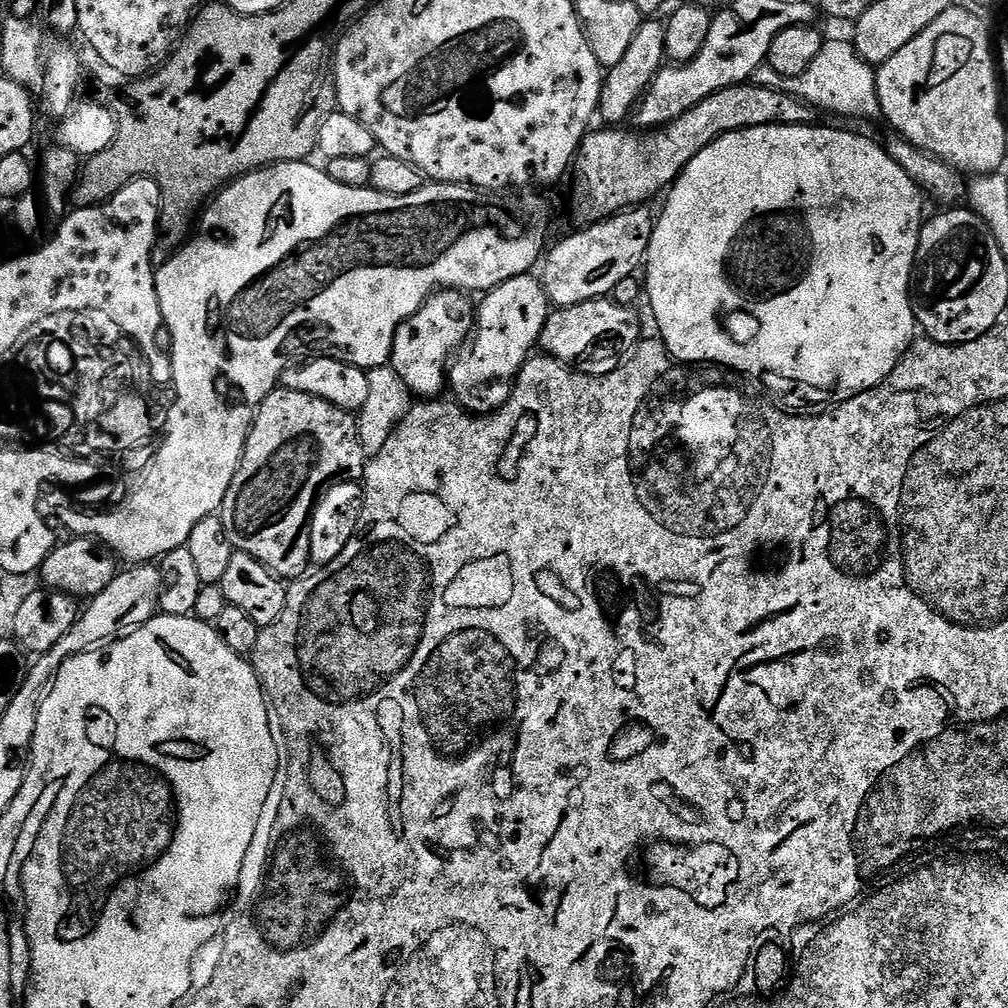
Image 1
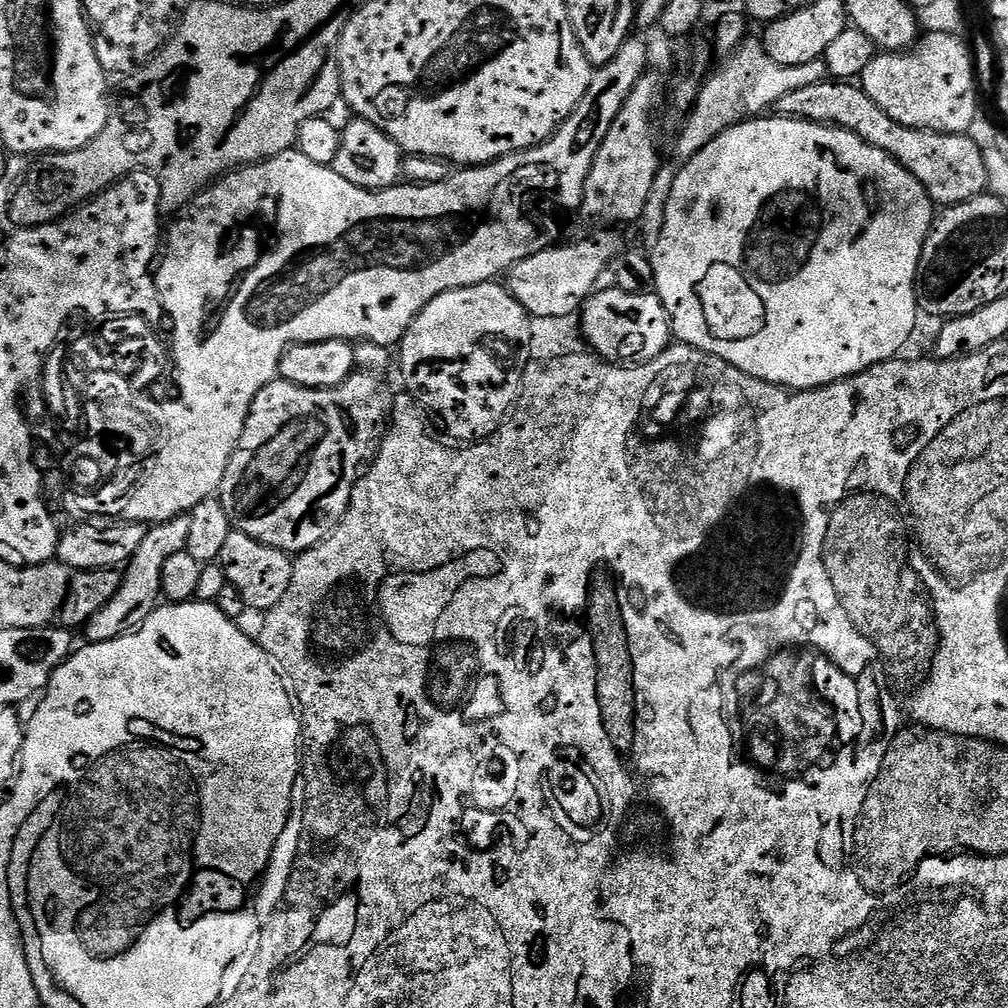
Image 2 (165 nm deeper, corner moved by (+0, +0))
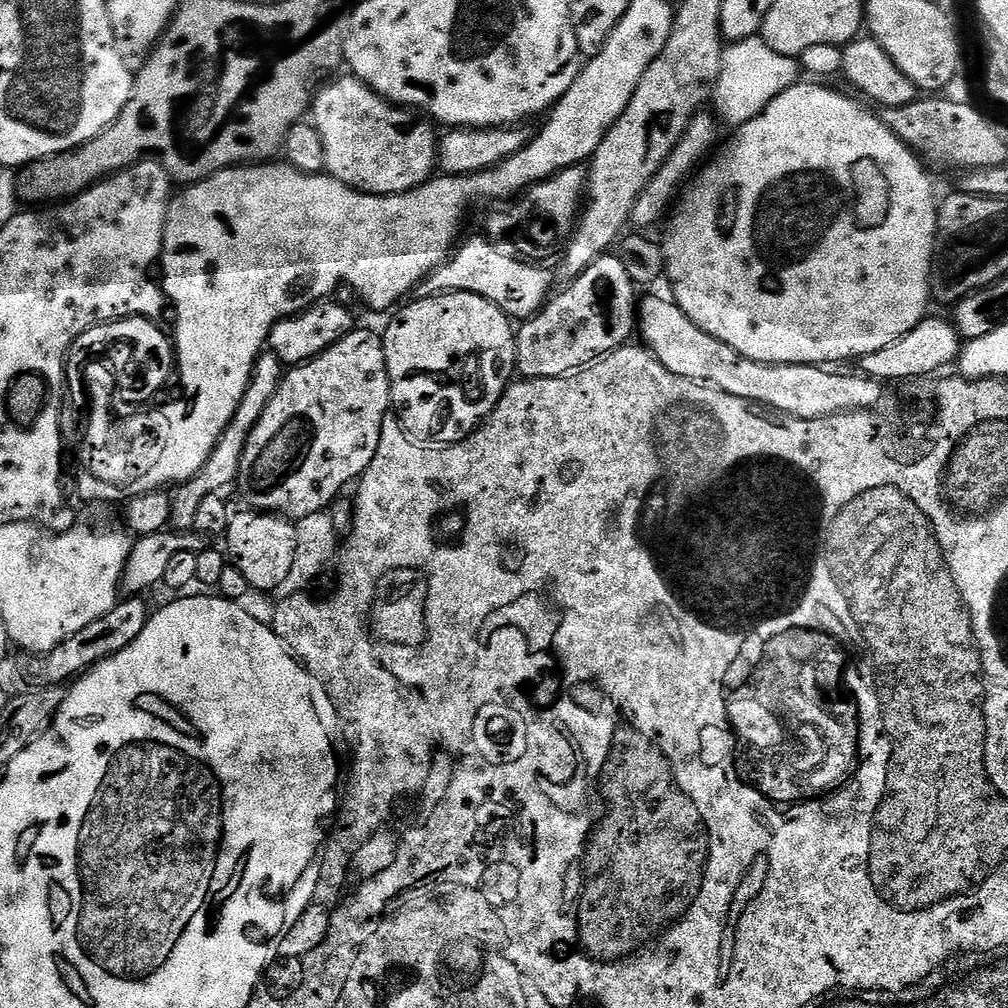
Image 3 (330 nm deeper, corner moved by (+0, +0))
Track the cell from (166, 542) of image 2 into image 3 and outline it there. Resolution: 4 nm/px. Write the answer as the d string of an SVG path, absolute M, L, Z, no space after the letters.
M271 354L261 355L260 359L256 361L256 369L252 371L252 382L249 384L246 394L234 414L234 418L226 426L224 433L218 438L218 442L214 446L206 466L202 466L202 470L198 470L198 474L193 480L188 480L185 484L179 485L171 493L172 518L170 524L175 531L193 531L194 517L199 504L202 502L202 498L217 495L221 490L224 490L220 488L226 487L227 484L229 486L235 485L246 442L250 438L258 418L262 418L262 410L266 410L270 398L274 398L276 388L280 385L281 379L282 365L280 359Z

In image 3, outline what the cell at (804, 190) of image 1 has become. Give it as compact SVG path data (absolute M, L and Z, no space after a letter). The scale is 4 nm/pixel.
M804 83L790 86L790 90L786 90L786 94L778 94L778 98L774 98L774 102L770 102L758 118L739 125L735 129L736 137L695 173L696 181L694 176L683 189L667 221L668 237L662 240L667 257L666 280L672 283L671 299L676 301L686 318L694 322L694 326L718 338L718 342L726 342L726 346L754 362L840 366L843 360L856 362L866 354L874 354L874 350L882 350L882 346L890 346L890 342L898 342L898 338L910 334L914 326L925 320L930 305L928 283L932 251L936 245L938 196L932 193L929 169L922 163L921 157L902 143L875 111L867 112L863 103L855 104L850 97L832 88L823 88L820 85L823 83Z

